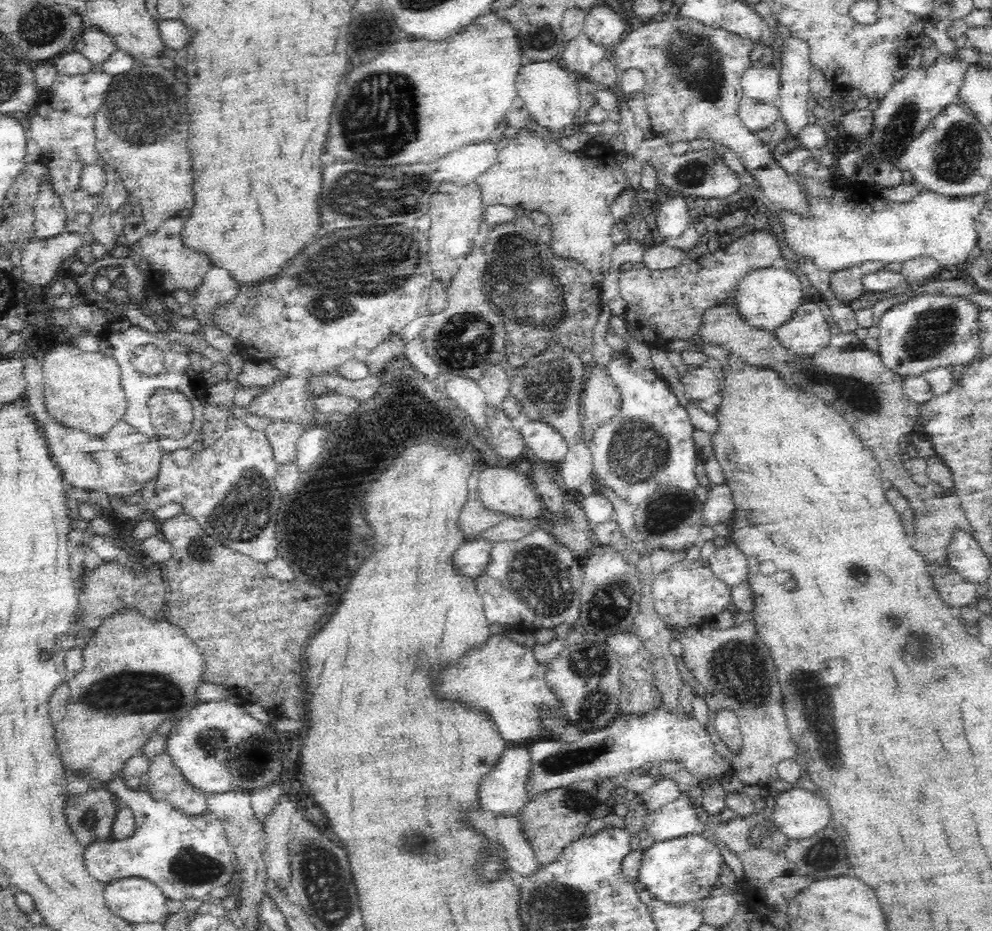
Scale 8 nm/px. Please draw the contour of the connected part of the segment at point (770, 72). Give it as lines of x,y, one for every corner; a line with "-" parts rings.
764,64
748,67
741,78
743,96
761,104
777,103
781,88
779,72

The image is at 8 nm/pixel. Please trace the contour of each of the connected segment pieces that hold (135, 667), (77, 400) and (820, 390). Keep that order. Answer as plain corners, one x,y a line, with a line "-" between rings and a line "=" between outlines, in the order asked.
122,610
115,616
102,624
94,631
94,636
88,639
88,643
82,650
83,665
78,673
69,678
69,698
66,704
66,712
55,722
56,744
61,752
61,759
70,775
81,774
80,780
86,782
90,788
99,789
104,787
112,778
120,775
126,760
131,759
138,749
148,742
149,736
156,730
156,727
166,718
182,718
190,708
196,704
196,686
200,686
202,680
202,671
205,666
205,660
197,646
189,639
184,637
184,632
179,627
158,619
146,619
133,610
=
56,346
44,358
43,398
48,415
58,424
74,430
84,430
91,436
108,434
117,422
123,420
127,409
127,398
121,389
118,364
101,352
82,352
76,346
=
731,302
707,308
697,333
703,344
723,347
729,356
736,356
745,366
772,370
791,390
811,392
834,407
876,454
881,470
896,470
902,464
899,442
904,436
914,435
921,404
906,397
904,378
886,369
878,352
866,348
855,350
848,344
843,347
830,344
815,355
798,355
781,345
775,331
746,324

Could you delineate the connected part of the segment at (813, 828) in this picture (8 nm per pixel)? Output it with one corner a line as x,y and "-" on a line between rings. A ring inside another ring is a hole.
792,787
775,797
770,818
788,840
805,840
824,830
832,810
822,796
804,787

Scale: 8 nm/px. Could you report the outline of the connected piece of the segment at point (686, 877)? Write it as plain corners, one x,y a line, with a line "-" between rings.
700,834
687,835
657,842
652,848
644,851
642,864
636,881
641,888
650,892
652,898
664,900
676,905
690,903
690,905
696,905
696,907
698,907
699,900
706,897
711,891
711,886
719,880
722,864
724,864
724,860
716,842
708,842

